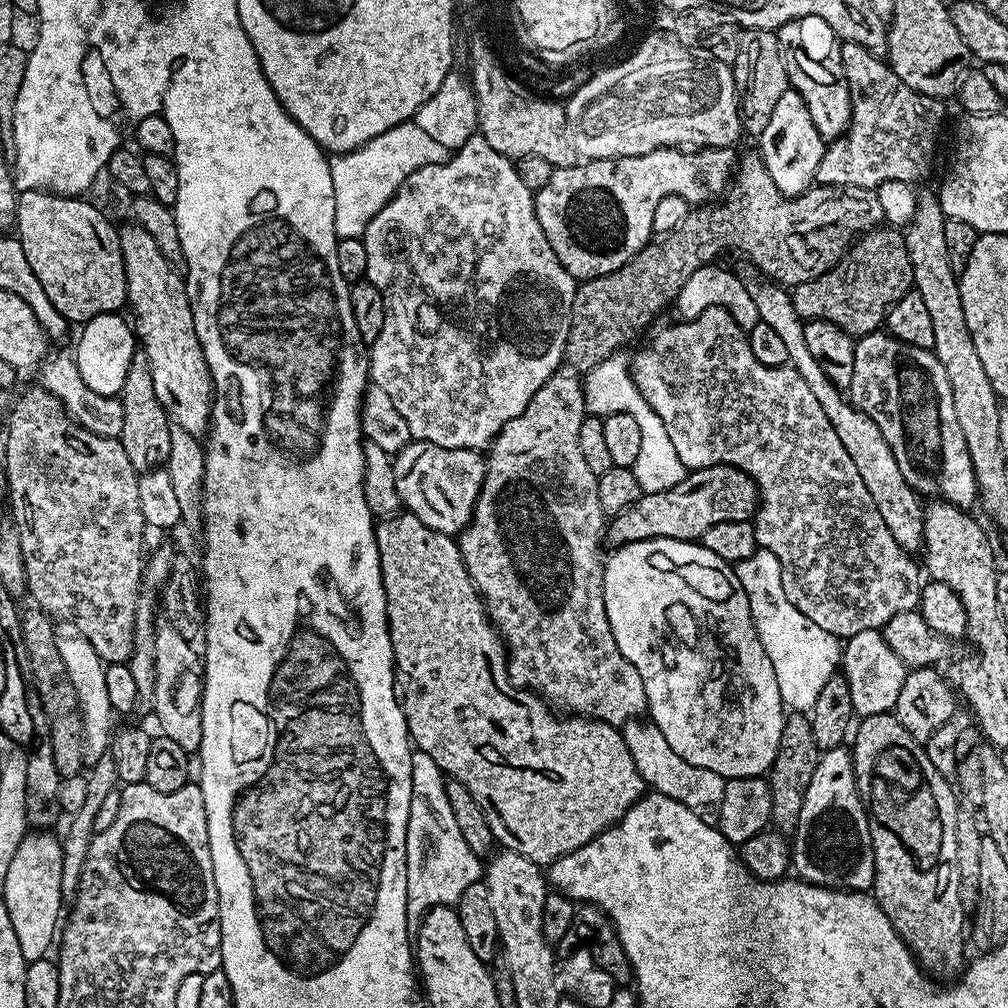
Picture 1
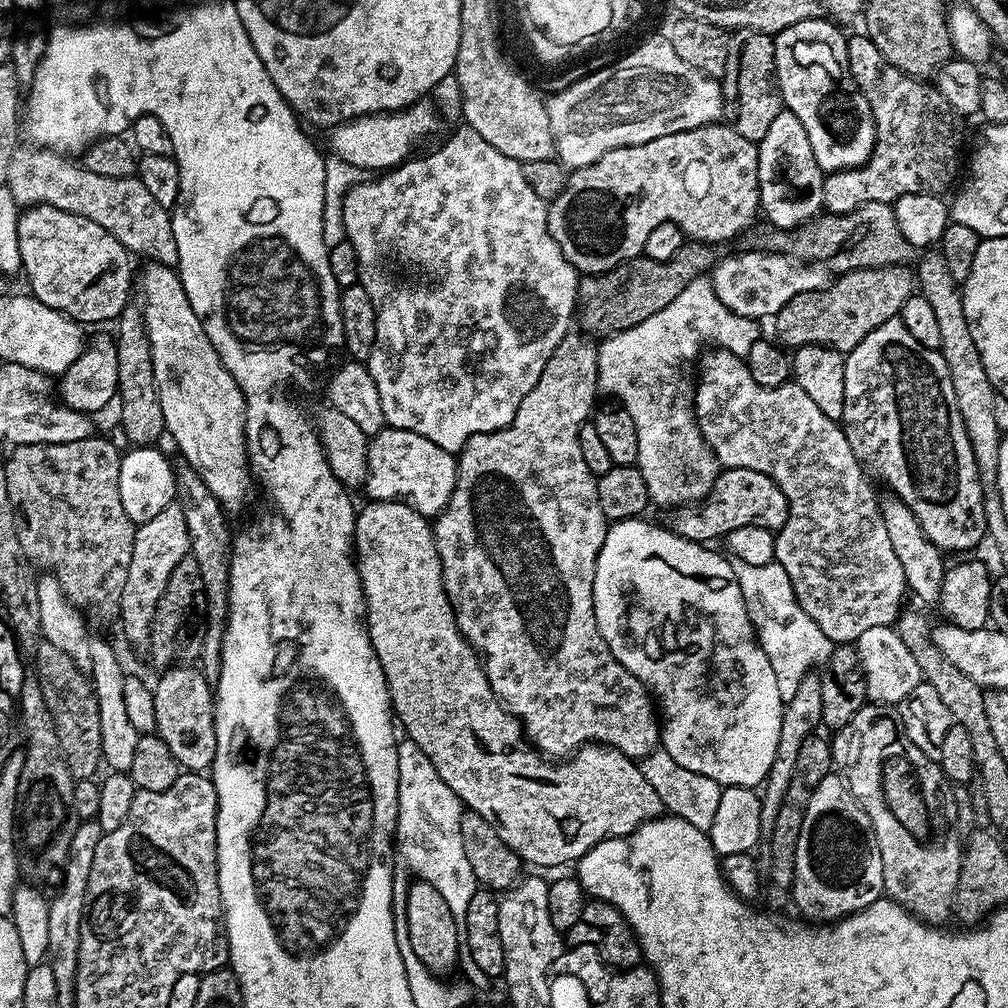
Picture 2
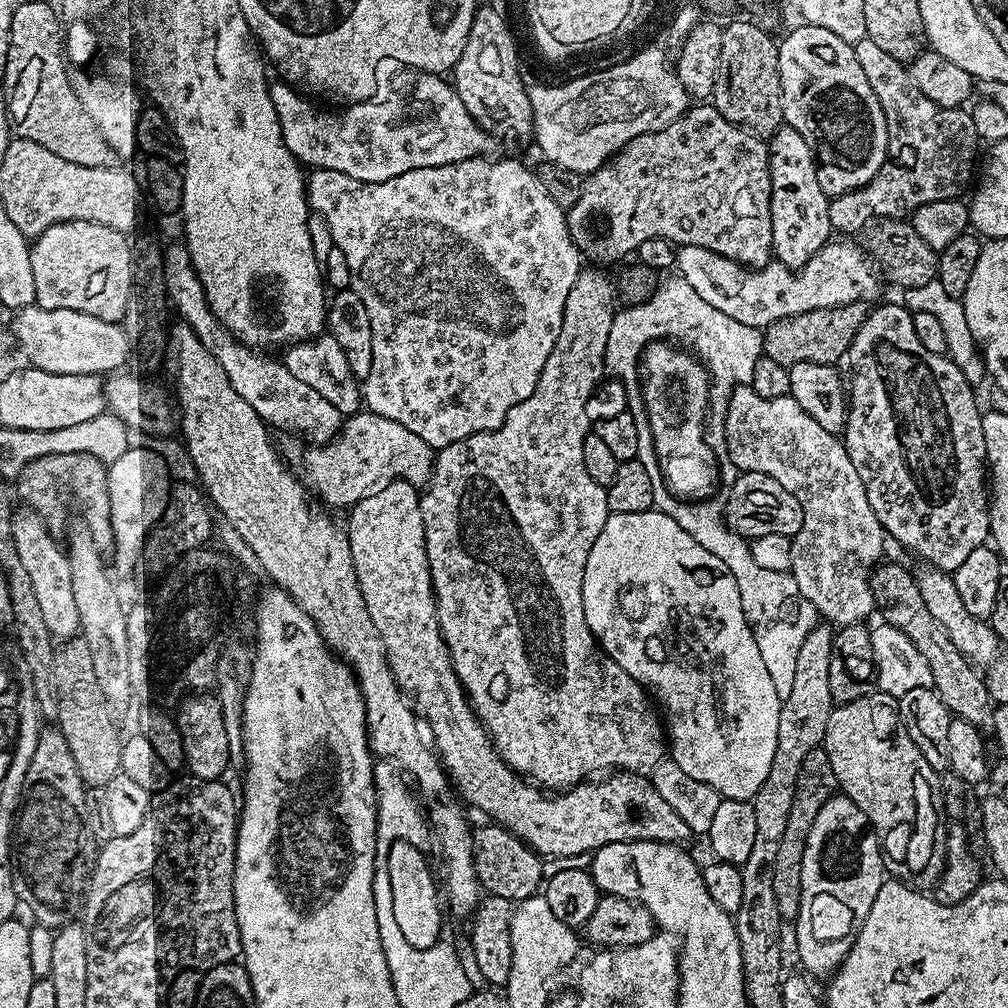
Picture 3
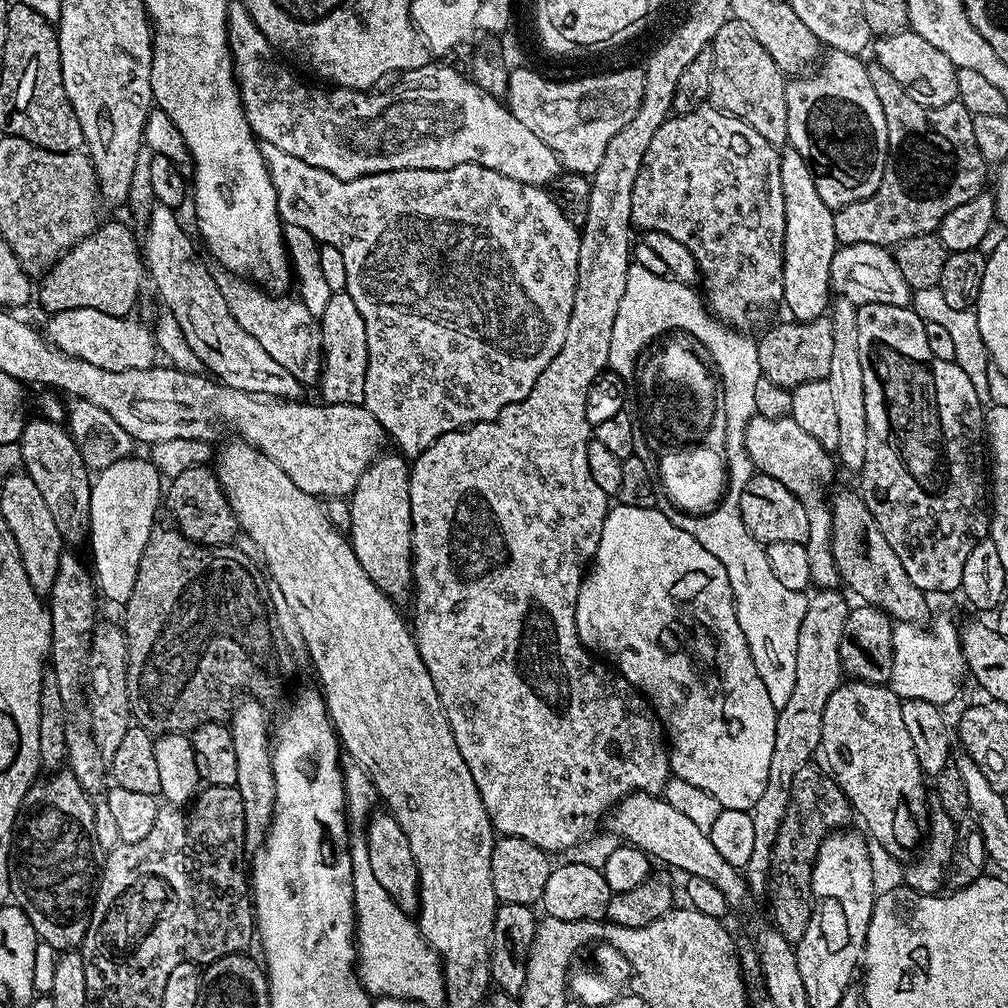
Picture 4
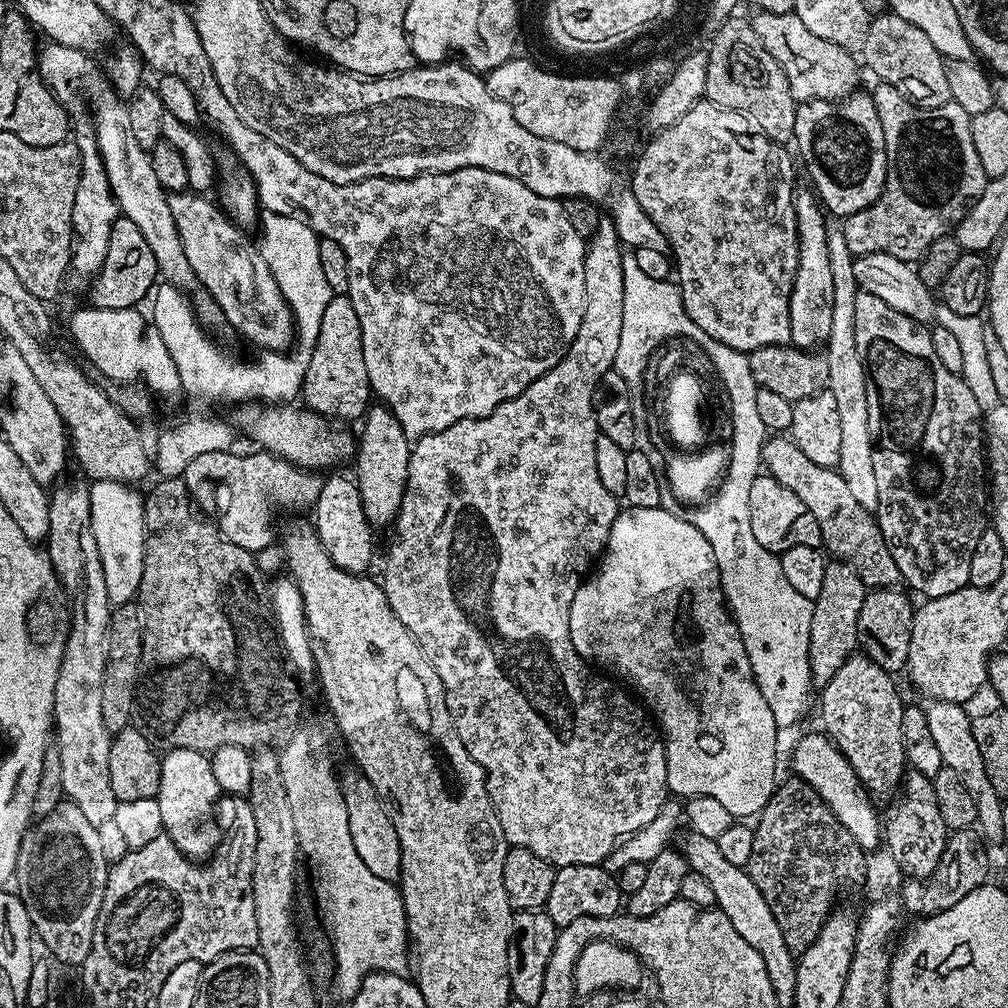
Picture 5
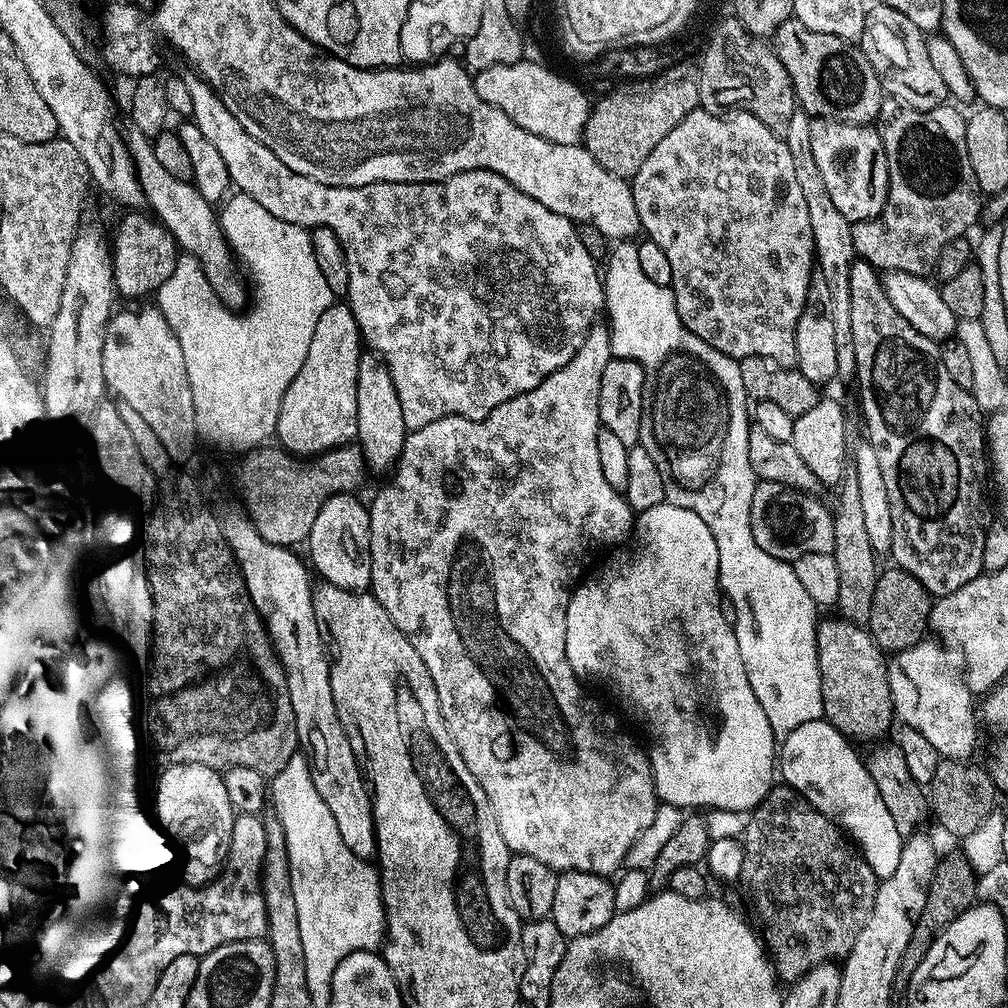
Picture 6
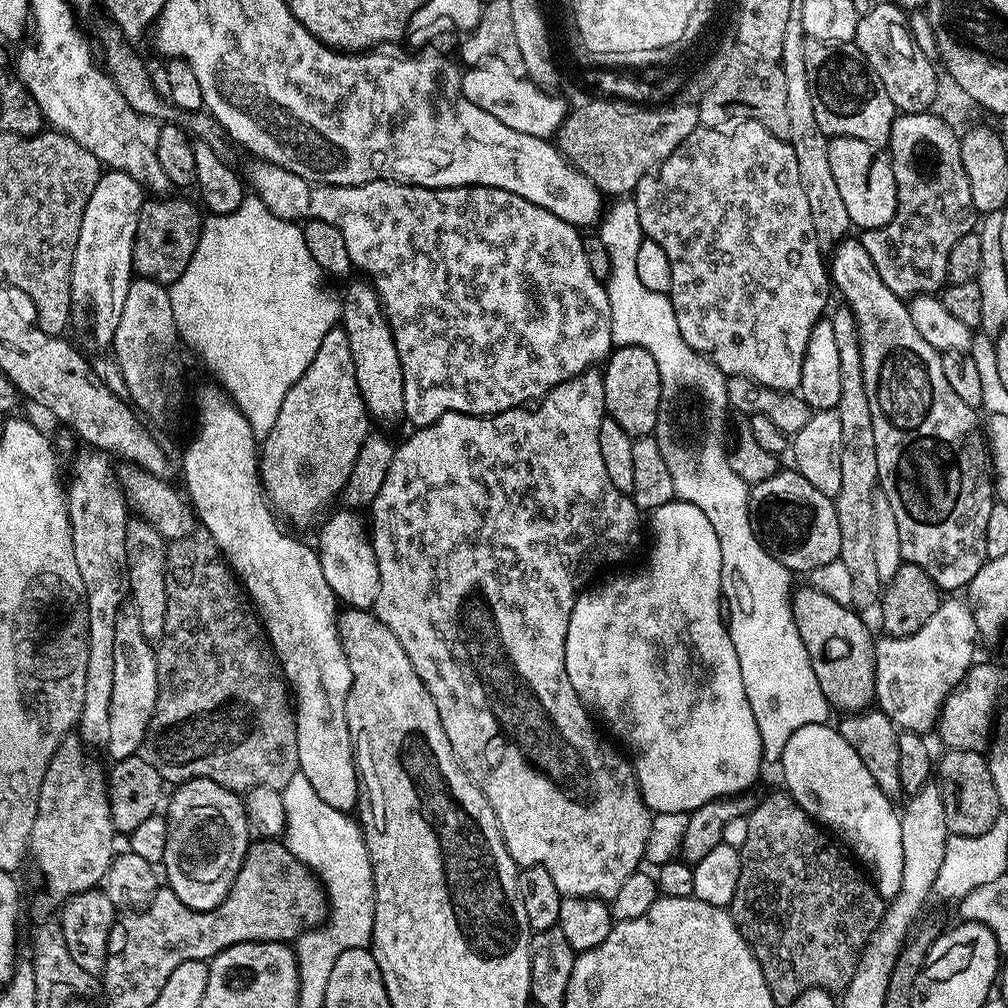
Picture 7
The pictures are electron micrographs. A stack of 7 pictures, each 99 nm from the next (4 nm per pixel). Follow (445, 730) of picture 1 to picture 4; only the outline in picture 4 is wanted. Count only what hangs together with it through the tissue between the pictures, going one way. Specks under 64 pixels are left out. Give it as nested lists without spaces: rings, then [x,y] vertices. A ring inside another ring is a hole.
[[[381,454],[358,478],[358,486],[352,491],[349,503],[350,522],[346,535],[352,541],[352,549],[370,582],[374,582],[393,601],[400,602],[409,595],[412,587],[412,515],[410,514],[410,464],[403,455]],[[632,792],[625,800],[620,801],[606,817],[607,831],[620,837],[625,845],[641,848],[653,861],[661,860],[669,869],[677,868],[685,877],[697,876],[714,882],[722,894],[726,894],[729,909],[736,910],[750,900],[748,884],[741,869],[730,866],[722,854],[710,842],[707,832],[698,830],[670,802],[660,796],[651,796],[648,792]]]

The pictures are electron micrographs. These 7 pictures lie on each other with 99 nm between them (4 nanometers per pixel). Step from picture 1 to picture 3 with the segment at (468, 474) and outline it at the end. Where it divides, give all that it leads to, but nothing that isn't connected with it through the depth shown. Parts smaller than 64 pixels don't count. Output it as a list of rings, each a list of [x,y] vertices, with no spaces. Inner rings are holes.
[[[367,410],[355,412],[341,423],[340,431],[326,444],[309,447],[304,456],[307,487],[336,508],[349,506],[391,480],[427,485],[432,476],[434,449],[399,422],[390,422]]]

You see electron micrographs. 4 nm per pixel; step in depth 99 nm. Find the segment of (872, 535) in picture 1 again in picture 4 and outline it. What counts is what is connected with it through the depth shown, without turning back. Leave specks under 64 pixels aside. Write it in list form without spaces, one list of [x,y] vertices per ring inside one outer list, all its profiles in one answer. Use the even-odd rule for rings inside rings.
[[[755,415],[746,426],[743,437],[744,449],[753,469],[782,482],[786,490],[799,498],[806,510],[806,518],[810,518],[810,534],[806,547],[810,558],[812,584],[820,588],[836,588],[838,577],[832,557],[832,509],[826,499],[826,492],[824,496],[824,487],[835,478],[836,468],[838,469],[833,453],[823,448],[818,438],[810,438],[810,434],[806,434],[806,430],[802,430],[802,426],[798,426],[798,422],[794,422],[791,416],[771,420]]]

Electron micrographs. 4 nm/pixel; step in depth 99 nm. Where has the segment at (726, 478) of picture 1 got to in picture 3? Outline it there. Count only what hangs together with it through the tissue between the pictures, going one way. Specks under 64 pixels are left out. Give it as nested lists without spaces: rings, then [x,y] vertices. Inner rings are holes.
[[[740,472],[734,486],[726,494],[724,521],[739,536],[751,538],[762,534],[782,534],[794,537],[802,526],[802,506],[782,482],[774,482],[761,472]]]

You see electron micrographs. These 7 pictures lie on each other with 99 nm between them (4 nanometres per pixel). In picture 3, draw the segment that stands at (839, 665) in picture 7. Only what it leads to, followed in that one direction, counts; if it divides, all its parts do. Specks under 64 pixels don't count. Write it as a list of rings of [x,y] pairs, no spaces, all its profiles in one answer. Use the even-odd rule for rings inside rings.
[[[877,690],[871,692],[868,696],[858,698],[854,702],[835,705],[830,714],[830,722],[826,722],[826,734],[824,735],[822,747],[830,758],[830,766],[834,766],[834,774],[836,775],[839,791],[851,798],[863,810],[870,823],[872,823],[872,828],[875,830],[876,836],[880,839],[880,851],[884,853],[885,873],[889,877],[903,880],[909,886],[924,886],[920,884],[928,884],[928,886],[935,885],[936,881],[944,873],[944,859],[948,857],[946,854],[946,838],[948,837],[948,833],[946,831],[945,821],[940,821],[942,808],[938,803],[938,774],[932,769],[930,762],[926,762],[926,758],[922,758],[922,750],[918,750],[918,746],[914,746],[914,738],[910,738],[910,734],[906,734],[906,726],[900,721],[900,706],[897,697]]]

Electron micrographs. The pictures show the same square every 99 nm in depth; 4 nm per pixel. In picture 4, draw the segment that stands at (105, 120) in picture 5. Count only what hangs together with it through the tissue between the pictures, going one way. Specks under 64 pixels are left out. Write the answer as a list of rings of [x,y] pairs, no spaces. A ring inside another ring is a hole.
[[[155,205],[142,232],[142,255],[150,280],[156,283],[155,295],[159,303],[174,314],[174,322],[182,326],[190,350],[198,354],[201,365],[215,379],[234,390],[273,400],[300,400],[302,386],[298,378],[274,362],[263,346],[234,322],[234,314],[230,314],[230,306],[226,306],[226,298],[222,298],[222,290],[218,290],[213,269],[208,269],[200,261],[187,230],[176,221],[176,216],[173,209]]]

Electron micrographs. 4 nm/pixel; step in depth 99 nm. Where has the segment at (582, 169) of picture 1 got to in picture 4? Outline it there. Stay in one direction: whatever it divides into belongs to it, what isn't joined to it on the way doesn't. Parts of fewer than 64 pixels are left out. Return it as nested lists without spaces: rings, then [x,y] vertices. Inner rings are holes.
[[[701,106],[692,112],[681,112],[669,115],[668,121],[658,126],[658,134],[650,142],[650,150],[646,150],[646,158],[642,162],[642,170],[638,170],[638,182],[634,182],[636,196],[632,200],[632,222],[637,229],[644,232],[661,232],[670,234],[674,242],[682,242],[690,254],[694,254],[699,275],[712,276],[712,285],[706,292],[706,304],[717,320],[723,320],[729,328],[737,330],[759,329],[769,323],[768,315],[784,302],[782,290],[782,270],[784,269],[784,239],[786,238],[786,206],[782,198],[782,170],[780,169],[781,149],[777,145],[766,142],[758,130],[754,130],[746,122],[728,116],[711,106]]]

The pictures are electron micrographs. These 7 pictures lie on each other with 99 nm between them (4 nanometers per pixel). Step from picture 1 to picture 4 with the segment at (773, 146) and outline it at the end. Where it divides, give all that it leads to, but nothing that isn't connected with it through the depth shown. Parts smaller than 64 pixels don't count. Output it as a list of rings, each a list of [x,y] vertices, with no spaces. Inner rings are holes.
[[[785,147],[780,153],[782,170],[782,198],[786,206],[786,238],[784,239],[784,269],[782,270],[783,307],[793,321],[817,320],[830,308],[832,275],[830,266],[838,247],[834,234],[833,209],[818,198],[818,186],[814,186],[812,165],[798,150]]]

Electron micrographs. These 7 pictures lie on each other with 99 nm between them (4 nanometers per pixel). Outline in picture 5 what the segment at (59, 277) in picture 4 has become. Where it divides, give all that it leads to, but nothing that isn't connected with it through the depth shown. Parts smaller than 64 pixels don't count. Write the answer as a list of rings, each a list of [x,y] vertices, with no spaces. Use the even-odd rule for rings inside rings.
[[[120,215],[114,222],[114,230],[110,230],[110,242],[106,246],[106,262],[102,262],[102,270],[90,285],[91,303],[95,307],[110,310],[136,308],[139,300],[153,291],[157,280],[154,254],[150,246],[146,246],[146,238],[142,238],[142,230],[138,230],[138,226],[130,222],[130,218]]]

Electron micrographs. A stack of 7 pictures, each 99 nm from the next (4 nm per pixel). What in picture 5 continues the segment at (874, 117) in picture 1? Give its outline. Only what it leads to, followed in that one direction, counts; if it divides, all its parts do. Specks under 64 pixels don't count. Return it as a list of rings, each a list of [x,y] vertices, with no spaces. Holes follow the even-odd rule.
[[[880,82],[870,92],[886,142],[886,182],[878,199],[843,221],[852,255],[890,254],[916,262],[938,238],[949,235],[989,182],[970,135],[972,117],[954,103],[923,108],[894,86]]]

